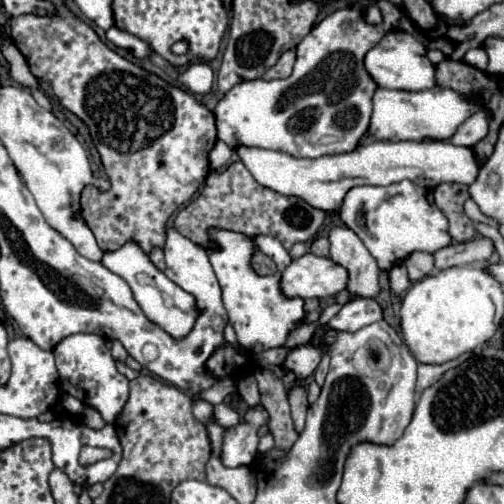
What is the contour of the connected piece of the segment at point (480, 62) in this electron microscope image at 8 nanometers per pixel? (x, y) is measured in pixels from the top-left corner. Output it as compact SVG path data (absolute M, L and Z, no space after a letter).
M471 48L465 52L463 56L463 62L465 64L471 64L473 68L479 68L479 70L485 70L487 68L487 52L483 52L483 48Z

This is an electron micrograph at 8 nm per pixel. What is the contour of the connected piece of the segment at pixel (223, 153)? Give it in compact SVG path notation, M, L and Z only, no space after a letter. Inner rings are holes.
M217 140L213 150L209 152L209 164L213 170L219 170L221 166L225 166L229 160L231 160L231 154L233 150L227 148L227 144L223 144L223 140Z

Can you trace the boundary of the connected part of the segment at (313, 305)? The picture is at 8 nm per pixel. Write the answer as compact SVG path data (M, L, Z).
M305 300L303 310L307 312L307 320L305 320L307 324L317 322L319 316L321 316L321 300Z

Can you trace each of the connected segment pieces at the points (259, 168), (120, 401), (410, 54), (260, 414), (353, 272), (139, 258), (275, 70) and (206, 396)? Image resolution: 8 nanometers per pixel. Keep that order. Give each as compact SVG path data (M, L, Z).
M371 142L345 154L321 156L315 160L295 158L291 154L265 148L239 146L235 152L253 178L265 188L285 196L299 196L307 204L329 214L339 212L347 190L353 186L387 186L401 180L411 180L421 188L435 188L441 182L457 182L467 186L475 182L481 168L473 148L453 146L449 142Z
M95 334L67 336L67 340L61 340L53 348L53 354L55 354L59 378L61 378L61 390L65 394L75 396L83 404L97 408L101 412L103 420L113 424L127 402L129 380L117 372L115 360L107 346L107 340L103 340L103 336L95 336Z
M403 30L389 32L375 48L371 48L365 56L365 68L381 88L389 88L389 90L421 92L437 84L435 66L427 58L427 48L419 40L415 40L415 36Z
M263 406L249 408L237 426L225 430L221 462L229 468L249 466L257 456L257 442L259 442L257 432L267 422L269 412Z
M335 226L329 232L331 260L349 270L347 288L361 298L375 298L379 294L377 260L369 254L365 244L347 226Z
M127 242L123 248L115 250L115 252L107 252L101 260L101 264L105 268L109 268L113 274L121 276L131 292L135 302L141 306L143 314L155 322L159 328L163 328L171 338L181 340L183 336L187 336L197 320L197 306L195 306L195 298L191 294L187 294L185 290L181 290L175 282L171 282L161 270L157 270L153 266L153 262L149 260L149 256L135 244L135 242Z
M287 50L285 54L281 54L281 58L277 60L277 64L273 68L269 68L265 72L265 80L273 80L273 78L287 78L293 70L295 64L295 50Z
M225 378L225 380L217 382L213 388L197 394L197 398L203 398L203 400L207 400L207 402L211 402L215 406L215 404L221 404L231 394L237 394L237 386L233 384L231 378Z

